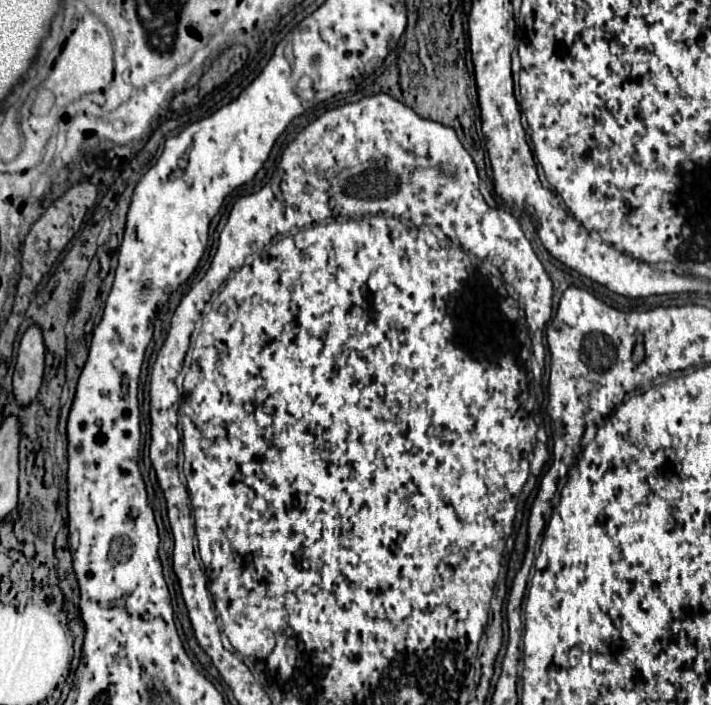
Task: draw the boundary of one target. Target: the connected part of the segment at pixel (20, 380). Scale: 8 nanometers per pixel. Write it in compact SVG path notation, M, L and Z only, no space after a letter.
M30 327L18 349L18 363L14 369L14 397L16 403L26 407L36 399L44 373L44 341L38 327Z

